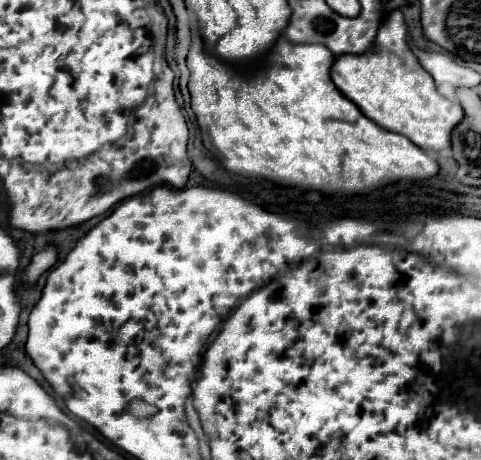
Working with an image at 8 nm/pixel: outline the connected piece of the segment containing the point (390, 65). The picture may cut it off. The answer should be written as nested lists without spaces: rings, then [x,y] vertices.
[[[392,10],[378,30],[376,46],[360,56],[336,56],[330,76],[336,88],[352,100],[364,116],[390,132],[408,136],[426,152],[438,152],[450,146],[450,132],[464,112],[458,102],[438,94],[434,78],[420,66],[406,38],[408,26],[404,22],[404,14],[400,10]]]

